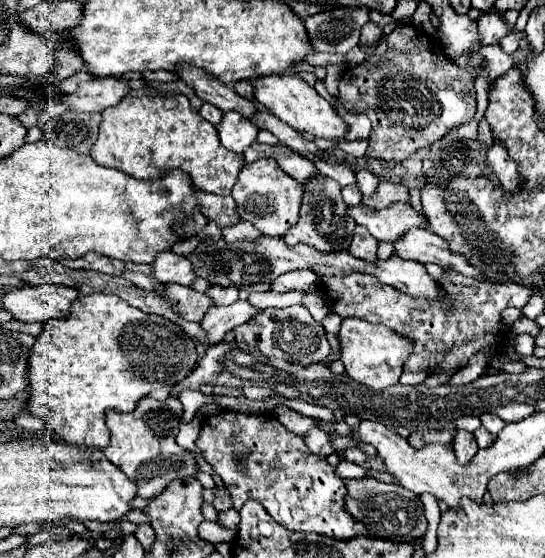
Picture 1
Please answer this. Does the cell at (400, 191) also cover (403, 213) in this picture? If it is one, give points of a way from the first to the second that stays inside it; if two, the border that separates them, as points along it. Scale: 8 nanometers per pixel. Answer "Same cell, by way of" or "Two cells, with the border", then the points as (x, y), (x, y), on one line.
Two cells, with the border (362, 204), (368, 207), (373, 207), (374, 209), (385, 209), (386, 207), (391, 207), (394, 203), (409, 203)

